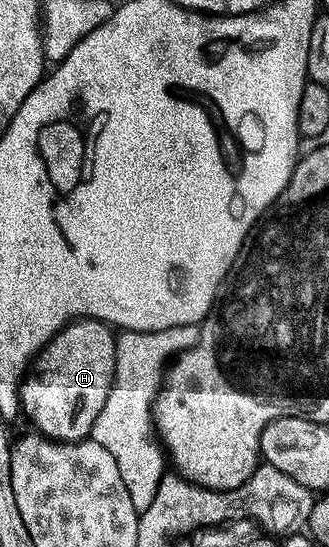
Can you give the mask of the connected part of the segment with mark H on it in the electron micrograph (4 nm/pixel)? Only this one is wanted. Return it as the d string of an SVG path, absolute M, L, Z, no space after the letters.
M95 318L74 320L65 326L52 345L44 346L21 383L21 409L33 421L36 433L55 442L79 442L93 432L95 416L113 387L117 339L114 331Z

